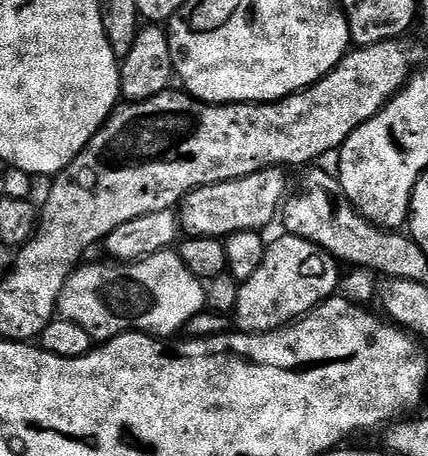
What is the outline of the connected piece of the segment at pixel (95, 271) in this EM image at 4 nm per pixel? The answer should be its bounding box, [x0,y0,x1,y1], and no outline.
[57,249,206,343]

